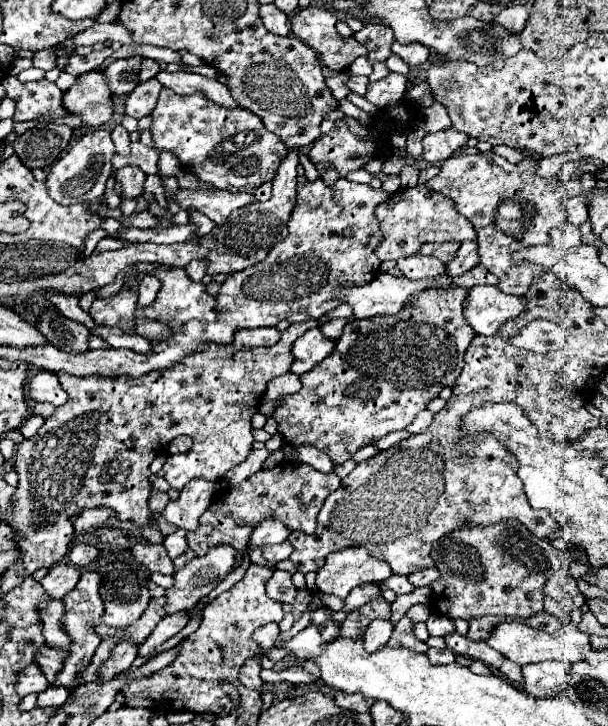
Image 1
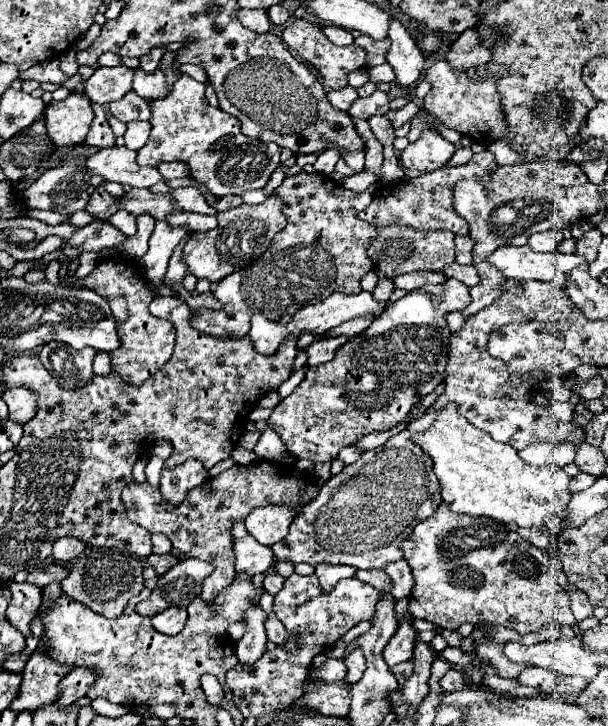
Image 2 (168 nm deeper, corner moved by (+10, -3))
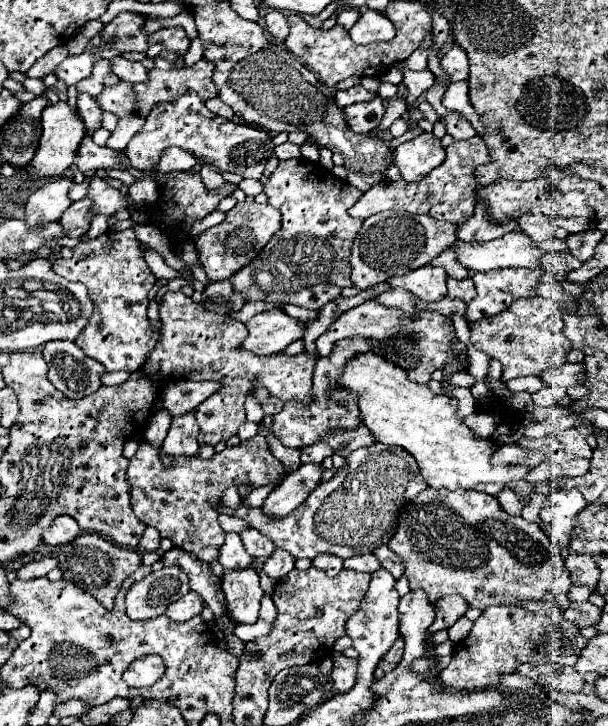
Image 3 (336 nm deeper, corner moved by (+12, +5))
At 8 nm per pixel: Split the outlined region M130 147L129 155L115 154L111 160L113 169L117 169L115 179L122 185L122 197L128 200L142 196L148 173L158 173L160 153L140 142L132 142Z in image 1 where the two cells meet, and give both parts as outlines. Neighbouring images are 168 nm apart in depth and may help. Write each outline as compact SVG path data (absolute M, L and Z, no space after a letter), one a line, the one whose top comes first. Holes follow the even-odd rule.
M132 142L131 153L127 156L121 156L115 154L112 157L113 169L121 169L126 166L136 166L141 169L141 171L147 173L158 173L158 157L159 150L152 149L151 147L146 147L140 142Z
M126 166L116 170L115 179L122 185L122 197L128 200L135 197L139 199L144 192L147 174L136 166Z

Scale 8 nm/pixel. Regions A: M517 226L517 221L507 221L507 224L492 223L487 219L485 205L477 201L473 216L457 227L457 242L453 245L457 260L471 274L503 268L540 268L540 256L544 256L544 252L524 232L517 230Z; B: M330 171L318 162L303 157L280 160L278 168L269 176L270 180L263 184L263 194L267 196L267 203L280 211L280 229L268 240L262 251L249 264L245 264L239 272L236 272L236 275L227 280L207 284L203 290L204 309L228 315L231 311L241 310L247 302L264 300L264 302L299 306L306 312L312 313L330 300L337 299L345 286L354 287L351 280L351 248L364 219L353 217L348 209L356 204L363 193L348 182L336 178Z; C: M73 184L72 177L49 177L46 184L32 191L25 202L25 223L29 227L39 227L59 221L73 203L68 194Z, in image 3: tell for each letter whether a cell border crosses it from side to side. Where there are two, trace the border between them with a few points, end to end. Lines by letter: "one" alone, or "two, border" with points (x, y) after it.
A: two, border (516, 229), (511, 229), (499, 237), (494, 237), (487, 241), (457, 241)
B: two, border (229, 279), (233, 288), (242, 295), (245, 302)
C: one

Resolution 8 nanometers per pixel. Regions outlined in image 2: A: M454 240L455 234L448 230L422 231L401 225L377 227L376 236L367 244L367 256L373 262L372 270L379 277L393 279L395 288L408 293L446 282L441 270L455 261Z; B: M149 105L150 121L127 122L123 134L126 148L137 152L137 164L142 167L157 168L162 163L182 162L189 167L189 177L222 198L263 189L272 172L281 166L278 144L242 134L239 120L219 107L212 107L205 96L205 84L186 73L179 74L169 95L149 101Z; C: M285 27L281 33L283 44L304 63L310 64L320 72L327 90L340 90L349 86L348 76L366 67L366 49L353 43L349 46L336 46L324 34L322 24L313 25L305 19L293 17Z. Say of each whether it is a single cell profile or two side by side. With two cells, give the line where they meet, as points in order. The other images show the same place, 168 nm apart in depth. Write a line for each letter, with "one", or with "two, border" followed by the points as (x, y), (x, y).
A: two, border (440, 271), (411, 271), (398, 275), (393, 279)
B: two, border (149, 121), (150, 128), (147, 140), (137, 152)
C: one

